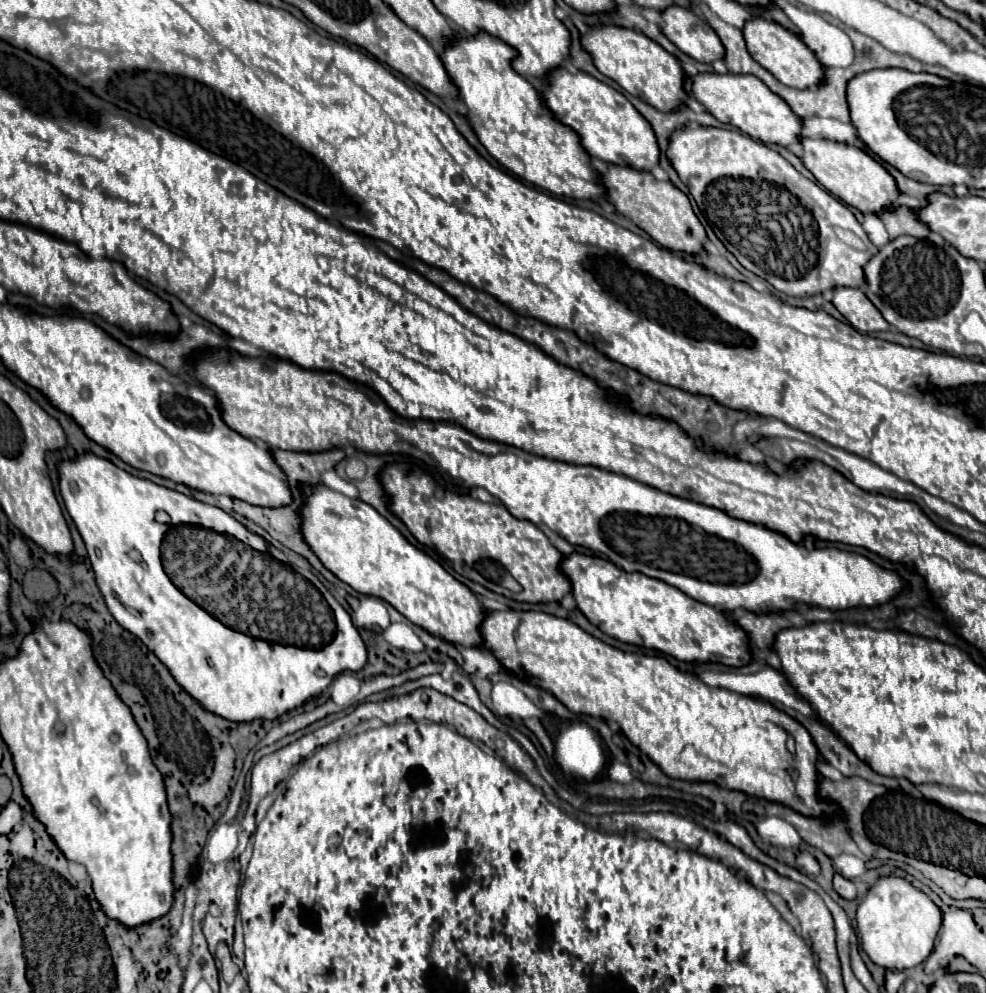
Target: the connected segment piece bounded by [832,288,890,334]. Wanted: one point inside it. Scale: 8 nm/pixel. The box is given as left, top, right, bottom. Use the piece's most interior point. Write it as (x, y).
(853, 304)

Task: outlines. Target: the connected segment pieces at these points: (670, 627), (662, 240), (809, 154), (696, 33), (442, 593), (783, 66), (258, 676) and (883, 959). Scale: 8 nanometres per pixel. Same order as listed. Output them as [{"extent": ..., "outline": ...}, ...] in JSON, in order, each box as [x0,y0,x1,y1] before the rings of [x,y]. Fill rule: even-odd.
[{"extent":[562,556,752,668],"outline":[[[564,556],[562,572],[572,582],[572,596],[580,612],[604,634],[648,650],[664,652],[680,662],[716,662],[730,668],[742,668],[752,660],[748,636],[724,620],[724,612],[702,604],[682,590],[644,576],[642,572],[624,572],[598,556]]]},{"extent":[602,166,706,254],"outline":[[[610,166],[606,174],[602,174],[602,184],[608,188],[608,202],[616,206],[616,210],[628,216],[636,226],[648,232],[660,246],[672,252],[700,254],[704,252],[706,230],[698,216],[692,210],[692,204],[684,192],[680,192],[670,182],[656,180],[650,172],[640,172],[634,168]]]},{"extent":[800,136,900,214],"outline":[[[806,136],[800,142],[800,150],[802,150],[800,158],[804,166],[818,178],[818,182],[828,192],[844,200],[848,206],[868,214],[880,214],[884,210],[892,212],[892,208],[896,208],[896,200],[900,196],[896,180],[888,174],[888,170],[880,162],[876,162],[864,150],[830,140],[812,140]]]},{"extent":[662,6,724,64],"outline":[[[670,6],[662,12],[662,20],[662,32],[690,58],[702,64],[712,64],[724,58],[724,46],[716,32],[708,24],[704,30],[704,20],[690,8]]]},{"extent":[304,484,488,648],"outline":[[[324,484],[304,488],[304,500],[304,540],[334,576],[360,594],[386,600],[412,624],[432,636],[464,648],[482,648],[480,624],[488,610],[476,594],[448,574],[440,562],[410,544],[398,528],[362,500],[352,500]]]},{"extent":[744,18,824,90],"outline":[[[762,18],[750,20],[744,26],[744,38],[746,38],[746,46],[748,46],[748,52],[752,54],[752,58],[758,64],[762,64],[768,72],[772,72],[782,84],[786,84],[790,88],[806,90],[806,88],[812,88],[812,86],[818,86],[824,82],[824,66],[820,64],[820,60],[816,60],[816,56],[812,56],[812,50],[796,34],[788,32],[780,24],[768,22]]]},{"extent":[58,452,368,722],"outline":[[[82,452],[74,460],[60,462],[58,476],[64,506],[86,542],[96,584],[106,598],[108,610],[122,628],[138,636],[148,650],[168,666],[176,682],[206,710],[234,722],[258,718],[274,720],[302,706],[306,700],[320,696],[336,674],[364,668],[368,658],[364,642],[350,614],[323,585],[324,598],[332,604],[332,612],[336,612],[336,628],[340,628],[340,632],[336,632],[336,640],[332,640],[328,648],[312,652],[312,648],[284,648],[284,644],[244,636],[214,616],[208,616],[204,608],[188,600],[170,582],[161,561],[162,538],[169,526],[154,520],[156,510],[164,510],[172,518],[172,524],[200,524],[234,536],[255,550],[267,551],[268,544],[262,536],[250,532],[224,510],[150,480],[136,478],[92,452]],[[112,592],[116,592],[118,598],[114,598]],[[318,668],[326,672],[324,678],[316,676]]]},{"extent":[856,876,942,970],"outline":[[[886,876],[870,888],[868,896],[858,906],[856,922],[860,944],[874,964],[888,970],[908,970],[922,964],[932,952],[942,914],[922,890],[916,890],[902,878]]]}]

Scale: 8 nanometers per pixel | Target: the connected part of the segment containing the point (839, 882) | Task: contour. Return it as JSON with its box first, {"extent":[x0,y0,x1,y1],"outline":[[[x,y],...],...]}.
{"extent":[834,874,856,900],"outline":[[[840,874],[834,876],[834,890],[836,890],[842,898],[846,898],[846,900],[854,900],[854,898],[856,898],[856,886],[854,886],[854,882],[842,878]]]}

